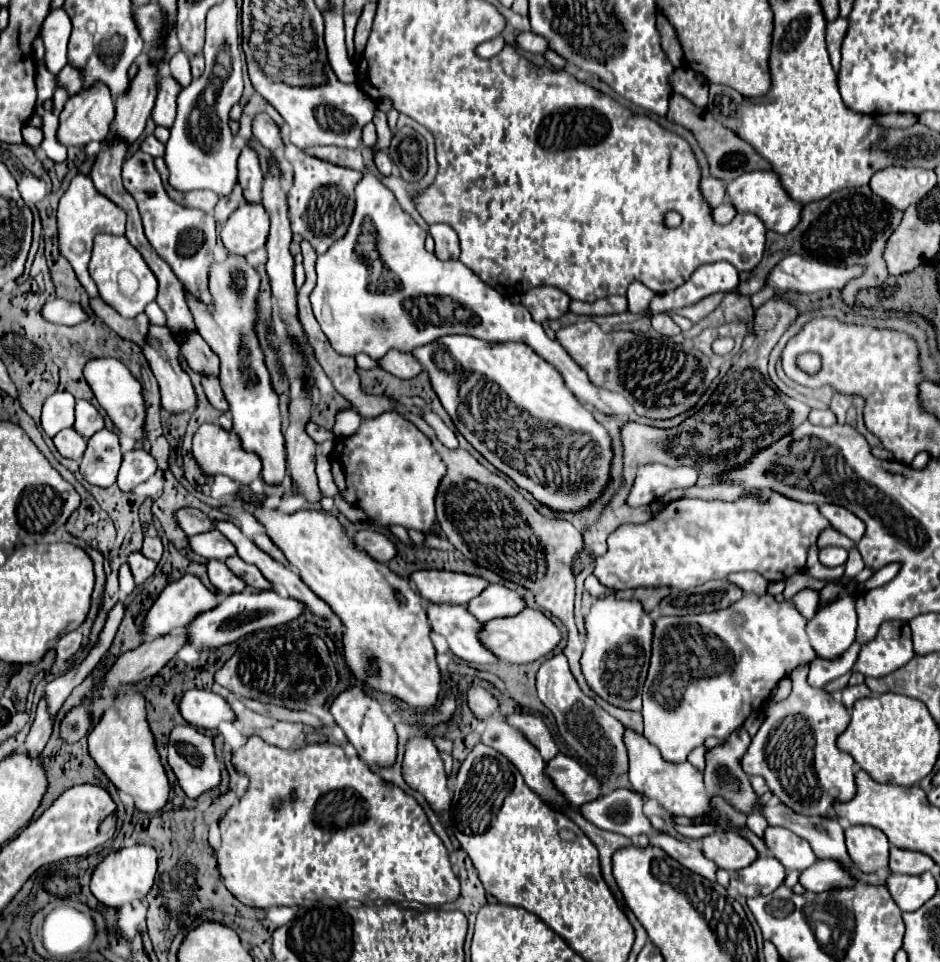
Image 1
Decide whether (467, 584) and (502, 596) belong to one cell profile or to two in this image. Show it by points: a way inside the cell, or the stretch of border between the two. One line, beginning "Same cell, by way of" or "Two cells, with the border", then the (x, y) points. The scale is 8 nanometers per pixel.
Two cells, with the border (466, 606), (473, 598), (476, 598), (476, 595), (480, 595), (480, 593), (482, 593), (482, 591), (484, 591), (484, 589), (489, 585)

